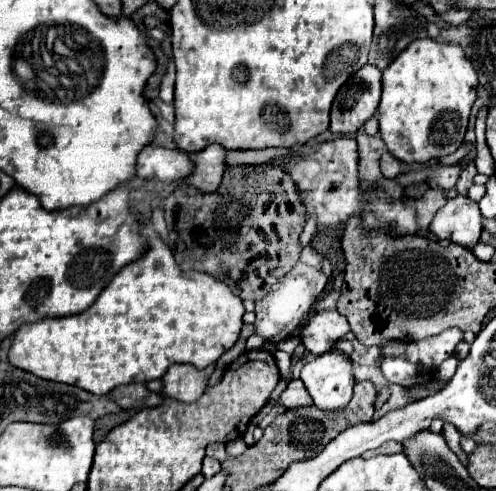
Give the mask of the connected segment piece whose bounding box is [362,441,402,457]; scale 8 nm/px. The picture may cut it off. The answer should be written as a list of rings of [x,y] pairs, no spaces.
[[[386,441],[384,445],[380,445],[374,451],[366,451],[362,457],[372,457],[372,455],[380,455],[380,453],[402,453],[402,445],[398,441]]]

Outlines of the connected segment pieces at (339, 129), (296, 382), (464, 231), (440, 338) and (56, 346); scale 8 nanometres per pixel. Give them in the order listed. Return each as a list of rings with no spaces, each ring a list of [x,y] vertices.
[[[364,65],[336,93],[330,113],[330,131],[334,135],[354,135],[370,119],[380,103],[382,71]]]
[[[292,379],[288,383],[288,387],[284,389],[284,393],[280,395],[280,401],[284,407],[292,409],[292,407],[308,407],[308,405],[314,405],[312,403],[312,397],[308,395],[304,383],[300,379]]]
[[[468,195],[448,199],[448,203],[436,213],[432,221],[432,233],[456,245],[476,245],[480,239],[480,209]]]
[[[446,329],[440,335],[408,343],[408,361],[424,369],[436,369],[444,359],[454,355],[454,347],[462,341],[460,329]]]
[[[150,235],[146,251],[140,259],[122,267],[114,279],[104,287],[94,305],[84,313],[72,317],[48,317],[34,325],[24,325],[16,331],[8,357],[14,367],[40,375],[48,381],[78,385],[94,395],[106,395],[114,387],[128,383],[148,383],[160,379],[174,363],[188,363],[196,369],[204,369],[218,361],[240,335],[244,305],[242,301],[218,279],[204,273],[182,273],[174,261],[168,245],[160,237]]]

